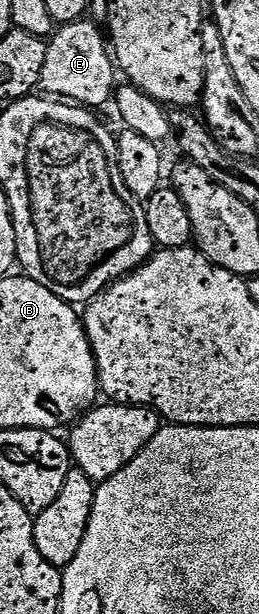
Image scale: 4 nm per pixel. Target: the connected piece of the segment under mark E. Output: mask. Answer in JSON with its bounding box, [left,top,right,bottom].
[41,20,116,108]

